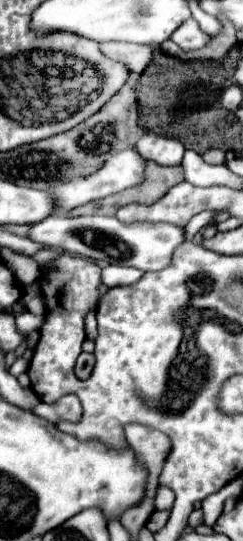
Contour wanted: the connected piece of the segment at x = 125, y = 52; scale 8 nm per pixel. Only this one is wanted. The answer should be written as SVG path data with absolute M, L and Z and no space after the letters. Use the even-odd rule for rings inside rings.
M101 43L101 53L113 61L127 65L131 75L139 77L145 67L153 60L153 51L157 47L137 45L137 43Z

